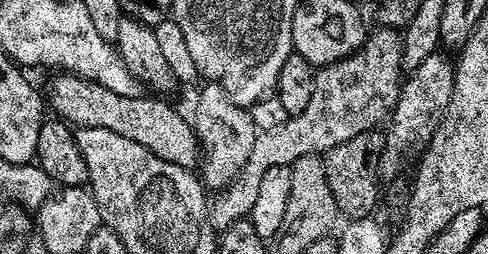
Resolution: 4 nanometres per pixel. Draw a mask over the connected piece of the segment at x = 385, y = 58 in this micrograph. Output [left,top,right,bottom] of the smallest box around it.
[208,36,403,231]

